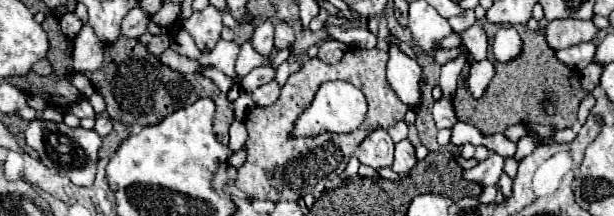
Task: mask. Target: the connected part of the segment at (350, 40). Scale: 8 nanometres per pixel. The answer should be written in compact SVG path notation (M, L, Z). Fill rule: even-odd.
M325 27L327 29L327 33L333 37L333 39L337 39L337 41L341 41L341 43L347 43L349 47L363 47L363 49L373 49L375 47L375 43L377 43L377 37L373 35L373 33L369 33L367 31L367 27L363 29L363 27L355 27L355 29L337 29L337 27Z

